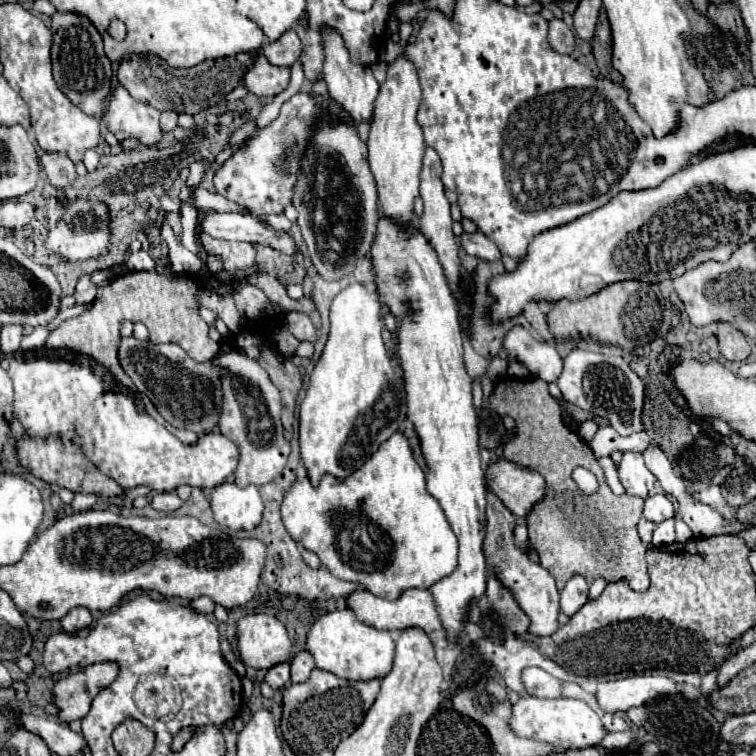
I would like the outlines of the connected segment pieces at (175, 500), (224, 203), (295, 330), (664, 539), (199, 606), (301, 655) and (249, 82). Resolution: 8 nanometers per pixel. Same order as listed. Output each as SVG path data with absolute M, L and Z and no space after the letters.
M158 492L158 494L154 494L154 498L152 498L152 508L164 510L164 512L168 512L168 514L172 514L174 510L178 510L182 504L184 504L184 502L178 498L176 492Z
M198 186L194 190L192 202L196 206L196 210L216 210L216 212L242 212L242 208L230 200L226 200L224 196L220 196L218 192L210 192L202 186Z
M290 312L286 318L286 326L298 340L310 340L310 342L316 340L316 328L306 314Z
M664 520L662 524L658 524L658 528L654 530L654 540L652 544L654 546L668 546L676 540L676 534L674 534L674 520Z
M200 597L194 600L194 602L190 602L188 606L194 608L194 610L198 610L198 612L202 612L202 614L212 614L214 612L215 603L208 597Z
M300 650L294 654L294 658L290 660L290 674L292 674L292 682L306 682L310 678L310 672L314 668L314 658L310 652Z
M262 54L244 76L246 88L256 96L276 96L290 84L290 68L274 66Z

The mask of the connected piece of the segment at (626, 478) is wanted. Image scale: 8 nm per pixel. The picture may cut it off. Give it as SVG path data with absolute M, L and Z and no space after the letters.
M624 452L620 462L620 480L628 496L648 498L654 492L656 476L648 470L640 452Z

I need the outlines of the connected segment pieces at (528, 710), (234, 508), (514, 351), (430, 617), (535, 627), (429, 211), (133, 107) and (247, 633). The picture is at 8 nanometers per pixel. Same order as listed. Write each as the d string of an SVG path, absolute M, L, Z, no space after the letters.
M534 696L518 698L518 702L514 702L514 706L512 706L510 728L518 736L532 738L538 742L548 742L562 750L598 746L604 740L604 736L608 734L602 720L598 718L598 714L586 702L574 700L574 698L554 698L554 700L542 700L542 698L534 698Z
M224 482L212 490L212 512L220 526L230 530L252 530L262 520L262 498L256 486L238 488L234 482Z
M514 326L502 338L508 362L524 364L530 374L546 382L556 382L562 372L562 358L554 344L540 342L530 336L524 326Z
M356 590L356 592L348 594L346 606L356 614L356 618L360 622L364 622L372 628L378 628L378 630L402 630L402 628L410 628L410 626L424 628L426 632L442 630L442 624L438 620L438 612L436 612L432 596L430 596L430 590L404 590L392 602L378 598L368 590Z
M488 490L486 494L488 506L486 506L486 516L488 516L488 532L486 532L486 544L484 544L484 552L486 552L486 560L490 564L492 574L496 574L502 584L506 588L510 588L520 604L520 608L528 614L530 618L530 626L528 632L534 636L552 636L560 624L558 624L558 590L554 584L554 578L550 576L550 572L546 572L538 562L530 560L530 556L526 556L524 550L516 548L514 542L514 526L516 526L516 518L514 514L502 504L502 500Z
M426 148L424 154L424 166L422 166L422 174L420 174L420 198L424 202L424 214L418 218L418 228L424 234L424 238L428 240L428 244L434 248L434 252L438 254L438 260L444 268L444 276L448 280L448 286L452 292L458 290L460 284L460 256L458 256L458 244L456 244L456 236L452 232L452 218L450 218L450 204L444 196L444 186L440 182L440 174L442 174L442 164L438 154L432 148Z
M122 86L110 94L104 110L104 120L106 128L118 138L118 142L134 136L142 144L154 146L162 138L160 112L150 108L150 104L134 100Z
M246 614L240 616L238 620L238 652L246 666L252 666L256 670L258 668L266 670L272 668L274 664L288 662L292 656L292 646L290 646L288 632L278 618L268 614Z

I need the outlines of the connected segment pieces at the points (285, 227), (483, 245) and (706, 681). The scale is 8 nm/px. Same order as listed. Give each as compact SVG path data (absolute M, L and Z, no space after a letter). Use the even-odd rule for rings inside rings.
M280 214L280 216L266 216L266 222L278 232L290 232L292 230L292 222L284 214Z
M462 232L460 242L462 242L462 248L470 256L476 256L476 258L482 258L482 260L490 260L490 262L502 258L502 254L498 252L496 244L488 236L484 236L482 232L474 232L474 234Z
M708 672L704 678L702 678L702 696L704 698L710 698L710 694L716 690L716 672Z

